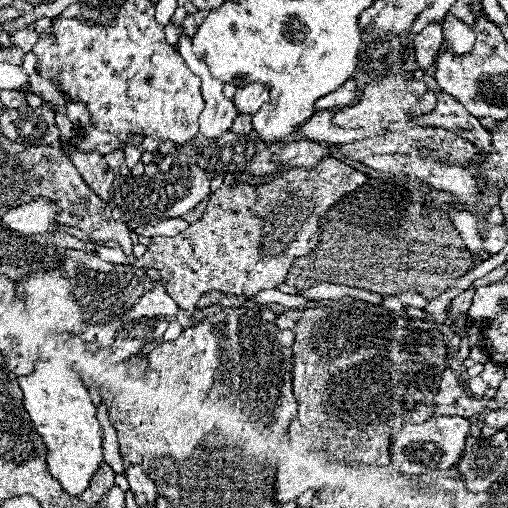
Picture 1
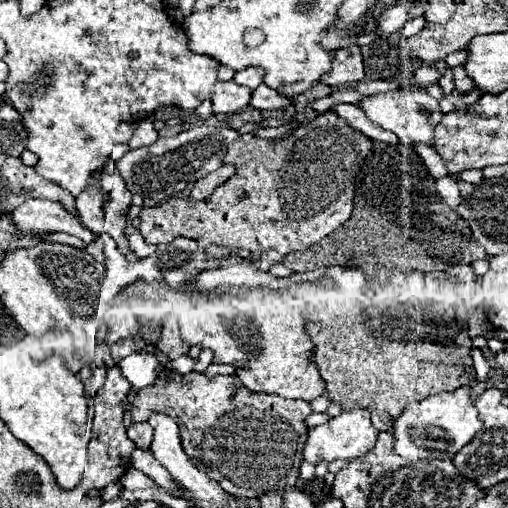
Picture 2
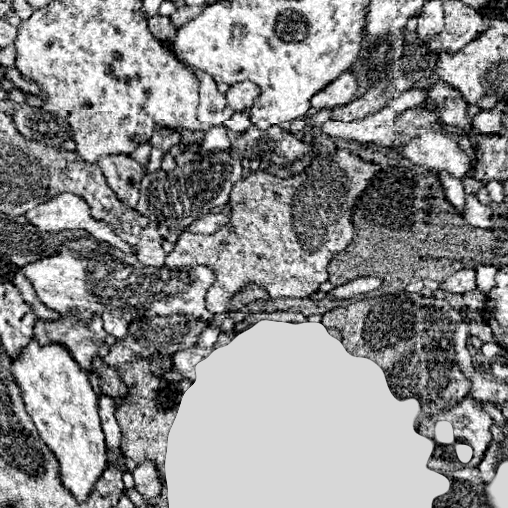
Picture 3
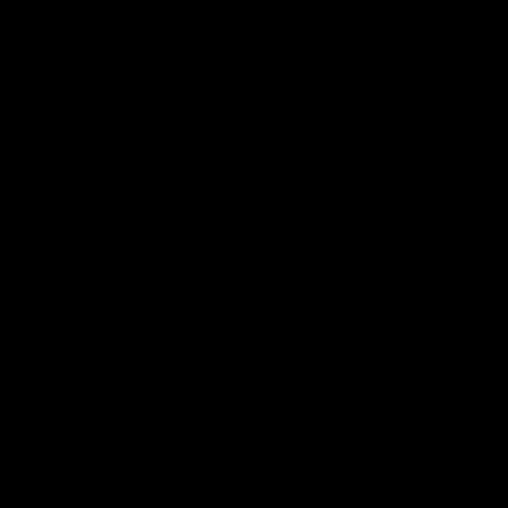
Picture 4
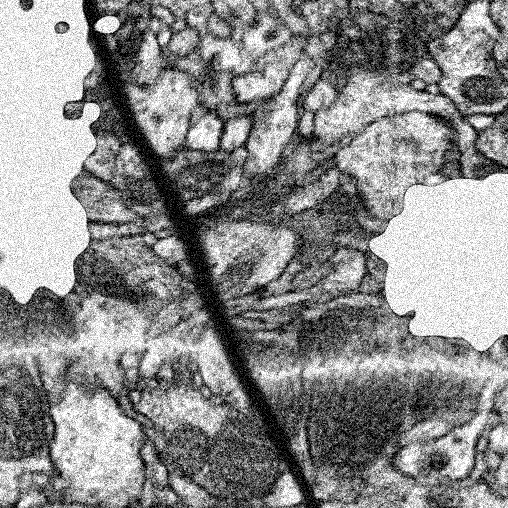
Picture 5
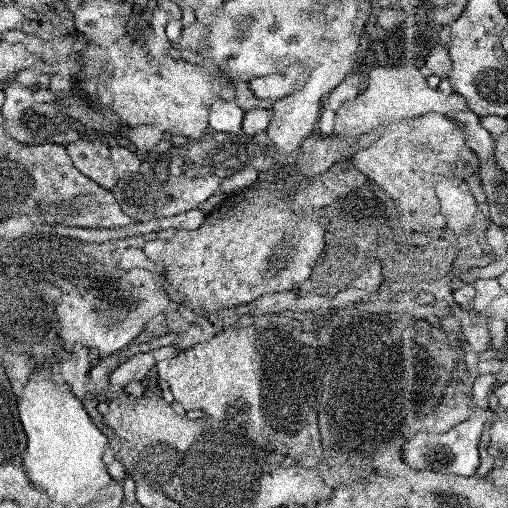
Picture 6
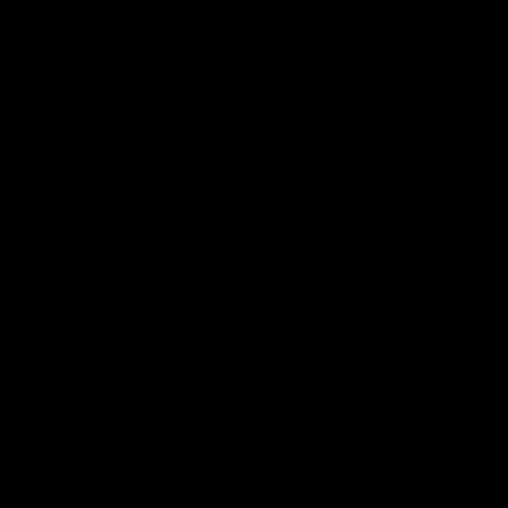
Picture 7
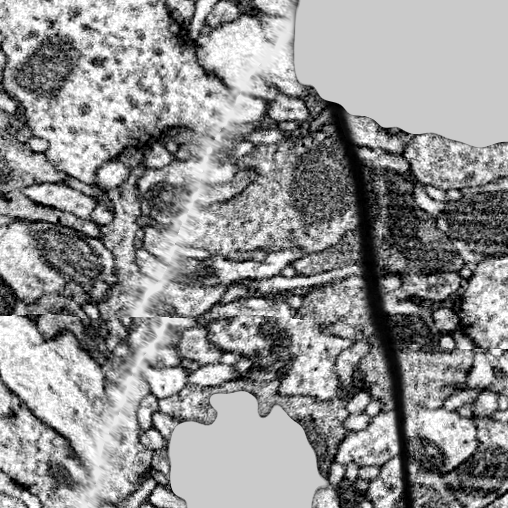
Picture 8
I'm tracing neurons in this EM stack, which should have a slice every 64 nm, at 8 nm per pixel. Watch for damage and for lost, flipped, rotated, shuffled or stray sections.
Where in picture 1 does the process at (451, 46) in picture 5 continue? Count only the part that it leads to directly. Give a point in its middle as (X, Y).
(495, 78)

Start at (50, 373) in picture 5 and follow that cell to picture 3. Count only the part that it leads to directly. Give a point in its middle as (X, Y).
(14, 320)

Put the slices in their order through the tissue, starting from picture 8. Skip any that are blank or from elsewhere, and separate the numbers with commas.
8, 2, 3, 1, 6, 5

